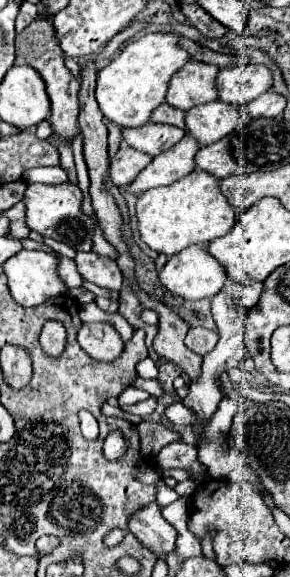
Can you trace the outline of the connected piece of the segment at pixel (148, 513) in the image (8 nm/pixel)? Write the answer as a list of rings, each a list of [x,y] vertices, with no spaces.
[[[150,503],[136,511],[130,517],[130,531],[144,543],[148,549],[154,549],[160,553],[160,557],[166,557],[168,551],[174,549],[176,531],[172,525],[166,523],[166,519],[160,513],[160,507],[156,503]]]

